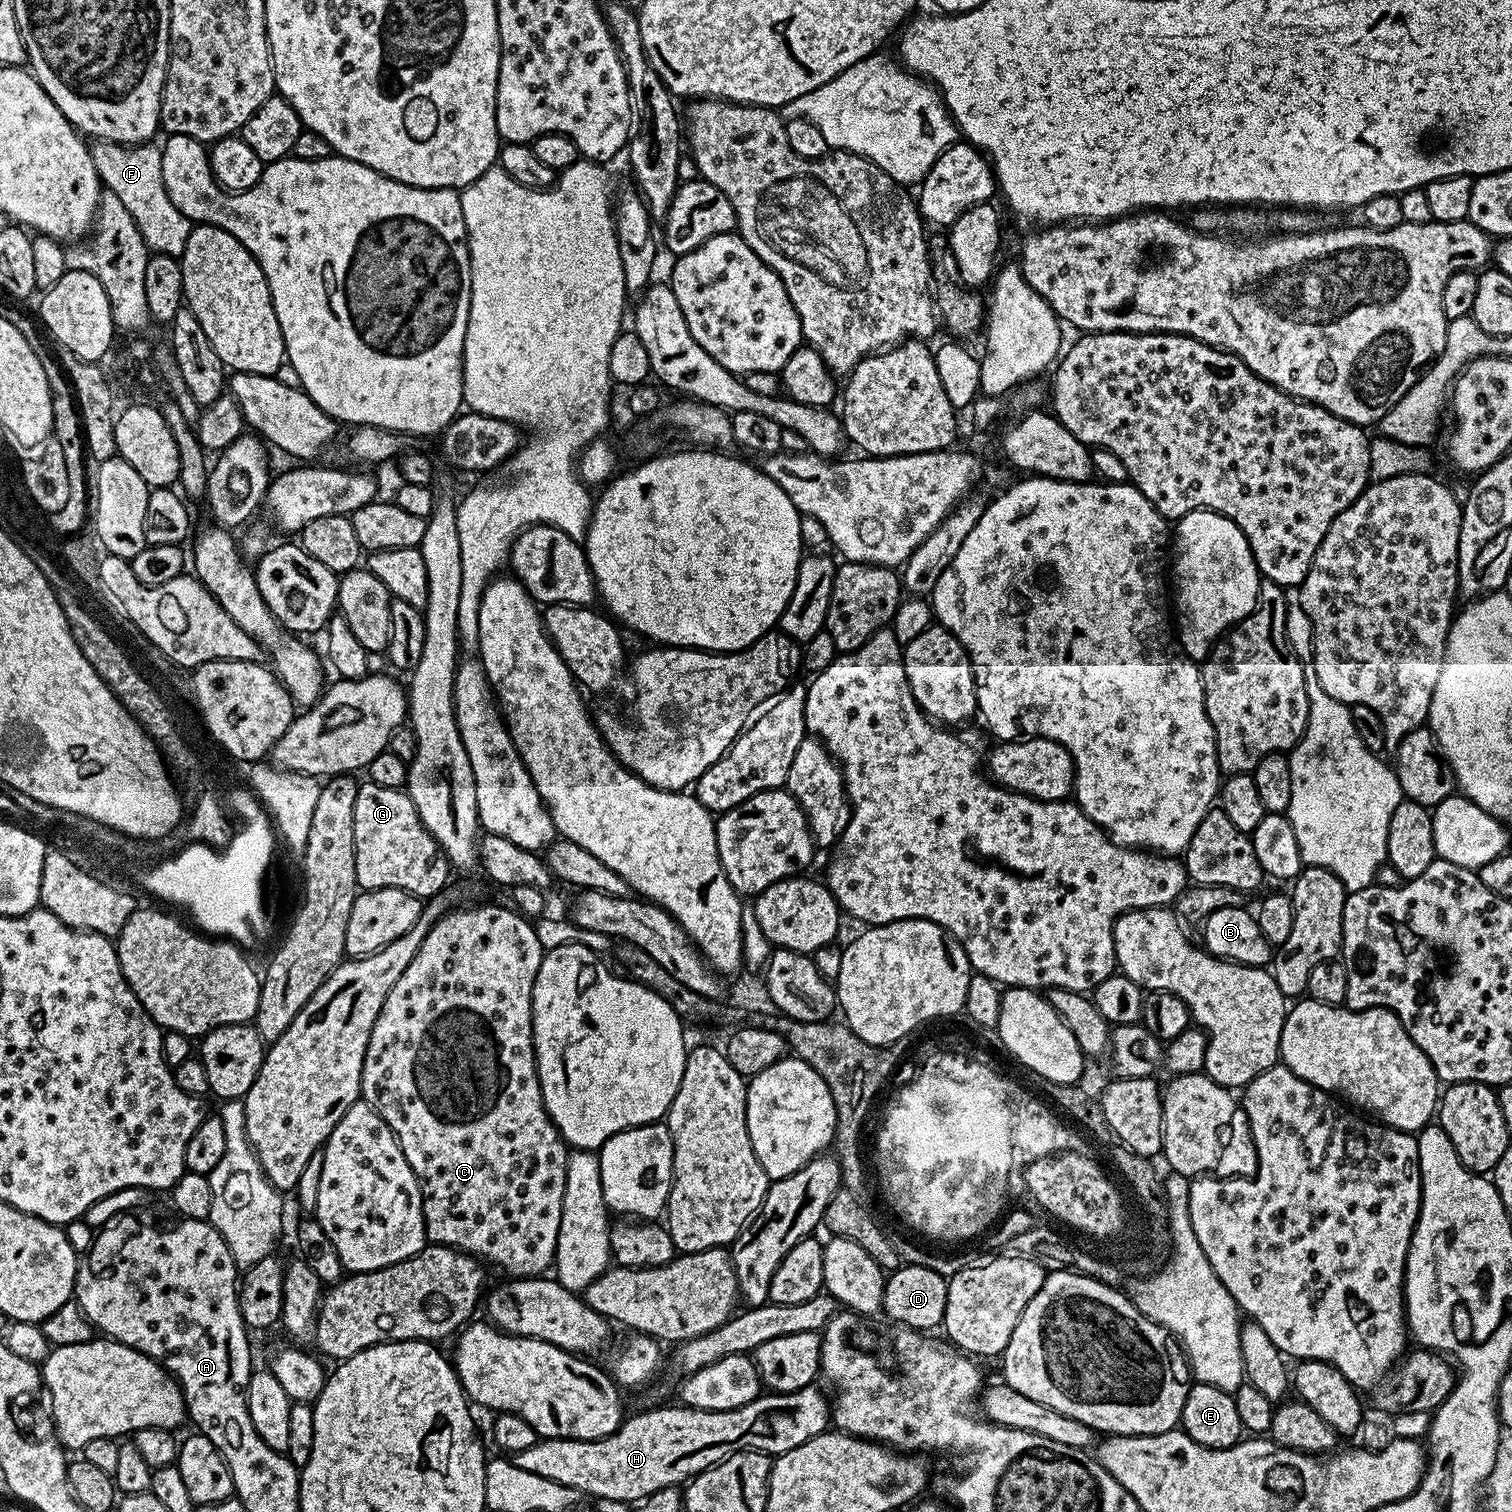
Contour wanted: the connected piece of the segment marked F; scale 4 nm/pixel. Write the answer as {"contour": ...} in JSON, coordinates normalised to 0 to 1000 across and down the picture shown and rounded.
{"contour":[[[64,93],[60,96],[59,101],[68,124],[81,134],[85,141],[89,144],[98,165],[101,167],[110,167],[110,169],[118,171],[121,169],[128,148],[112,134],[107,118],[108,99],[105,96],[102,96],[101,94],[80,96]]]}

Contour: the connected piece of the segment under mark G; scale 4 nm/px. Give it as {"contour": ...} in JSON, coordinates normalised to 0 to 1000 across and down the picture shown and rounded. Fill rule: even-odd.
{"contour":[[[245,517],[239,518],[237,521],[237,528],[234,528],[234,562],[235,563],[235,583],[239,588],[245,589],[247,587],[263,587],[263,589],[269,589],[272,593],[278,594],[285,594],[293,589],[296,582],[296,577],[298,577],[298,572],[296,567],[291,562],[291,558],[282,549],[282,546],[279,544],[279,541],[276,538],[276,536],[274,533],[274,530],[270,527],[269,523],[263,521],[256,521],[255,520],[250,520]]]}

